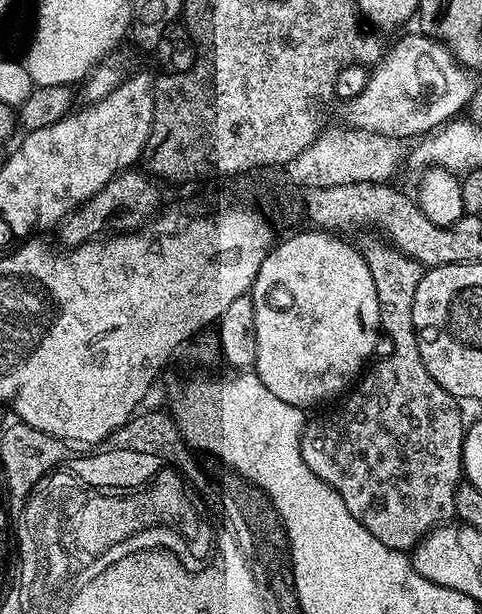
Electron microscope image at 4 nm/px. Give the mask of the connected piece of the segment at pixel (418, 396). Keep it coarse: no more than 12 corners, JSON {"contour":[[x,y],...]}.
{"contour":[[363,248],[395,351],[301,431],[383,546],[454,519],[466,425],[419,355],[423,266]]}

